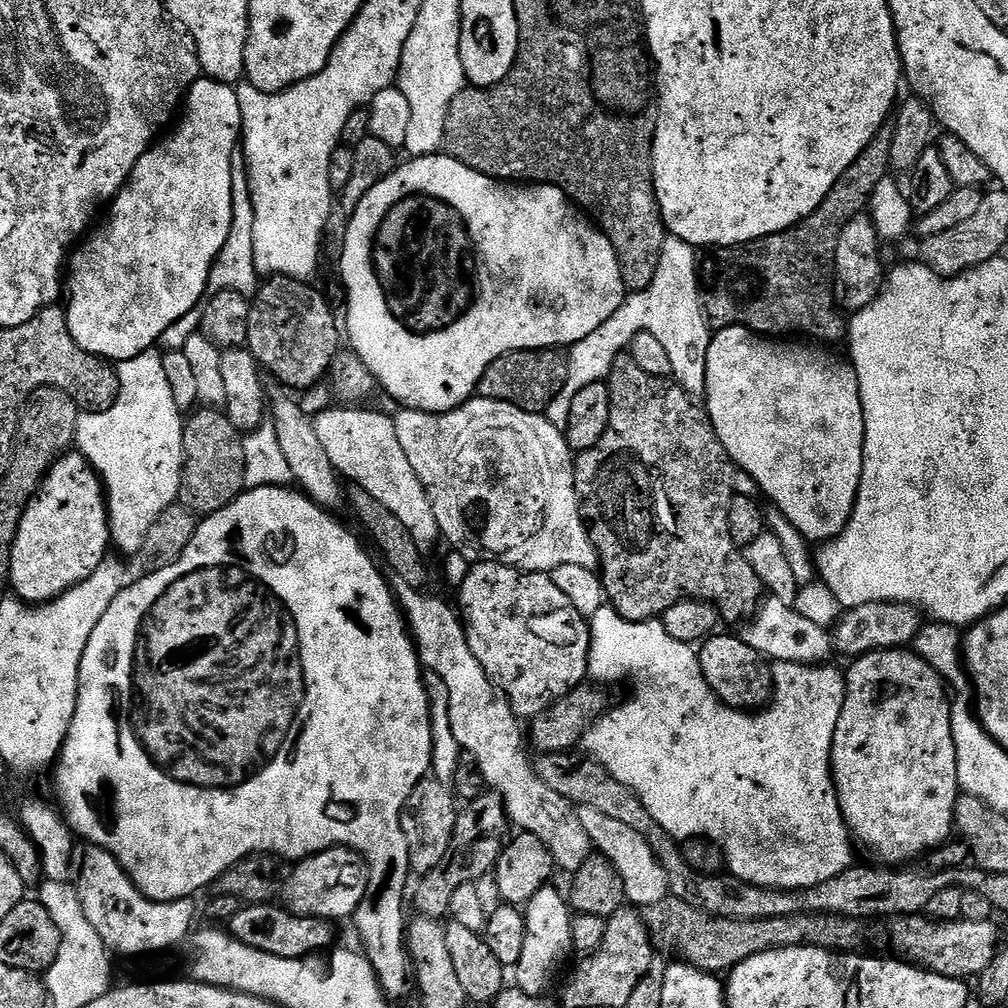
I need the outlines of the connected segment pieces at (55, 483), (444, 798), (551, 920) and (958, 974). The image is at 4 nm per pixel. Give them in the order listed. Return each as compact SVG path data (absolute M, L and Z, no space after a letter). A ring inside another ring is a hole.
M69 451L53 464L36 495L24 507L18 534L12 543L8 575L11 591L26 604L47 604L78 582L90 578L90 574L94 574L94 570L98 570L100 563L109 555L108 548L108 501L100 474L79 451Z
M425 778L418 782L418 786L414 786L410 798L406 798L404 809L400 812L400 825L408 851L408 866L413 873L428 872L439 860L446 858L448 843L454 834L457 811L457 797L445 781Z
M545 886L538 890L528 900L523 909L526 922L526 943L522 946L522 958L518 958L514 969L515 987L528 996L545 995L544 991L556 980L560 967L568 960L568 955L573 955L572 947L572 918L573 913L569 905L560 897L560 892L553 886Z
M923 915L896 918L892 924L892 944L905 961L940 976L953 978L979 977L986 966L990 966L998 955L1000 932L992 920L970 922L969 920L949 920L937 922Z

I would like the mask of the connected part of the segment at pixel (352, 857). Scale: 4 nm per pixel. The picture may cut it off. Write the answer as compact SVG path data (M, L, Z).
M327 848L295 865L282 884L282 904L295 916L309 916L339 922L355 917L356 907L368 895L368 869L362 857L351 848Z

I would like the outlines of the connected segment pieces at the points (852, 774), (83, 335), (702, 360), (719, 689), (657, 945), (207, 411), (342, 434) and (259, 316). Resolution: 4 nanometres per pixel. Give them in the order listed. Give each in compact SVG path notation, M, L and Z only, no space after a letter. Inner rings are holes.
M891 648L881 652L871 652L865 656L857 656L846 668L846 683L844 686L844 705L842 714L838 718L838 726L834 730L832 743L832 780L836 783L836 797L844 815L844 823L848 831L857 841L860 840L877 856L877 861L888 866L904 866L908 860L916 860L929 850L949 843L956 823L956 799L962 794L958 782L958 758L954 746L954 734L950 726L950 718L954 711L953 701L950 699L950 689L944 679L916 652L908 648Z
M207 78L195 80L192 83L192 89L188 91L179 120L180 125L168 137L165 135L163 138L157 139L148 152L142 154L142 158L138 158L128 183L117 194L116 199L111 201L110 207L107 209L107 212L109 211L108 221L97 230L96 236L89 235L70 256L70 267L66 272L68 332L74 338L74 342L78 342L78 346L82 346L82 350L95 356L102 356L109 362L133 360L138 354L149 351L155 345L152 344L155 340L156 343L163 341L167 329L173 327L184 315L188 315L198 308L208 291L208 275L211 272L212 264L218 258L219 251L226 244L227 238L230 237L232 218L230 158L231 151L242 140L242 110L238 106L238 94L235 87Z
M669 235L662 246L658 274L654 274L654 282L650 282L646 290L625 295L622 306L618 306L618 310L614 310L614 314L610 314L610 318L606 318L606 322L602 322L602 326L594 330L594 334L586 334L582 342L571 345L568 356L568 377L546 413L548 421L555 428L562 430L566 426L566 418L570 414L570 402L574 399L574 394L578 394L582 386L590 386L599 380L607 381L614 362L631 345L632 339L643 332L654 334L654 338L658 338L658 342L662 342L662 347L670 353L670 366L676 383L682 385L692 397L703 397L706 386L706 354L710 350L714 332L708 317L704 314L704 306L700 303L697 249L674 235Z
M720 635L709 636L698 648L702 674L710 690L714 690L723 704L737 708L739 712L751 713L763 709L772 699L772 664L762 653L754 650L754 646L746 646L739 635Z
M669 894L662 898L662 902L654 902L650 906L642 909L644 925L650 938L653 949L664 952L673 952L673 957L681 961L693 964L696 968L701 968L704 972L713 974L727 974L733 968L737 968L746 958L754 954L762 954L770 950L779 948L803 948L811 946L814 948L826 948L834 952L855 953L856 948L868 936L869 925L862 920L855 920L846 916L831 916L825 912L818 914L798 914L790 918L762 918L761 920L731 920L721 916L711 916L702 910L694 910L694 906L686 906L678 897Z
M201 407L185 419L184 473L180 479L179 503L193 516L212 516L230 506L230 502L234 502L245 491L243 442L244 436L234 422L230 422L230 418L215 407Z
M333 406L313 417L322 450L329 455L341 477L362 485L366 494L378 498L378 502L382 502L382 506L386 506L386 510L393 512L398 522L410 530L410 538L414 538L416 545L421 550L428 550L435 540L441 539L440 527L434 518L430 498L398 442L395 419L380 412L354 408L357 407Z
M274 276L265 279L259 285L259 291L251 301L252 312L248 316L250 330L248 331L247 349L254 354L261 369L269 377L281 380L288 388L307 390L317 387L320 380L329 375L336 355L342 350L342 328L336 325L336 316L328 305L328 300L313 285L306 280L295 280L289 276Z

